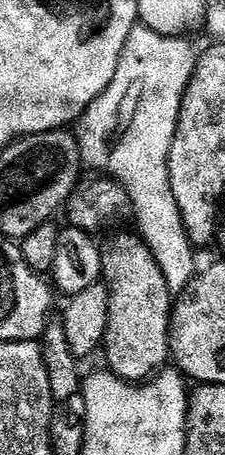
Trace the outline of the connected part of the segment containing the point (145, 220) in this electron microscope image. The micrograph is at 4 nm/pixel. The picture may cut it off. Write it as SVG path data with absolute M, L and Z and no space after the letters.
M144 26L133 28L111 86L91 102L79 121L81 132L76 133L82 161L101 168L97 170L104 170L126 188L132 215L137 216L136 231L153 252L155 262L159 262L159 270L163 270L173 294L183 293L198 271L193 257L195 246L183 226L169 177L171 142L177 133L185 87L199 59L198 53L193 53L188 42L181 39L185 38L164 36Z

